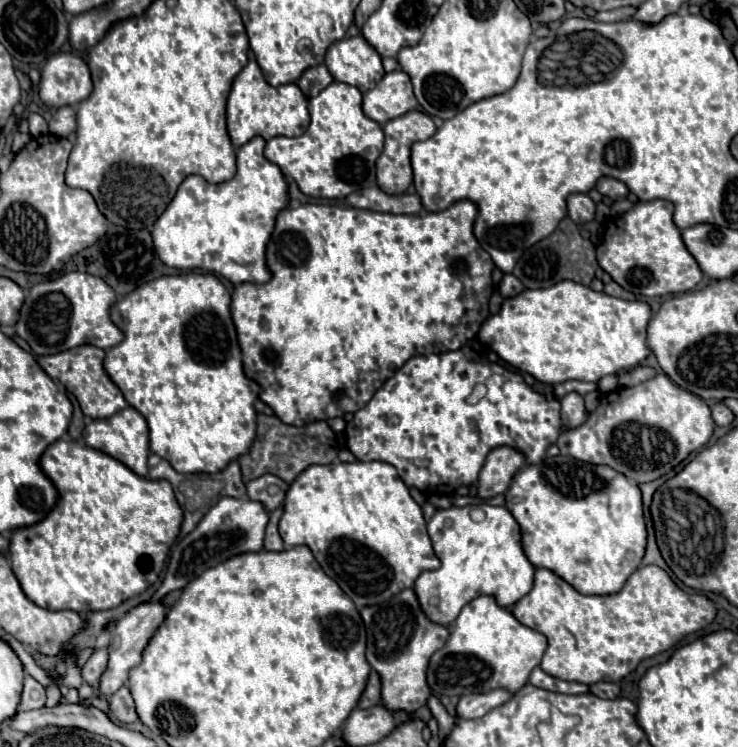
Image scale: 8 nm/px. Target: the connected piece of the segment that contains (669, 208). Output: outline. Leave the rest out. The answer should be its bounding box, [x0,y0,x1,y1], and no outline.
[597,199,703,297]

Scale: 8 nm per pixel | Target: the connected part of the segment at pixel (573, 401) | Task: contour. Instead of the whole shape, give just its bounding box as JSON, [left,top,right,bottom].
[561,391,587,427]

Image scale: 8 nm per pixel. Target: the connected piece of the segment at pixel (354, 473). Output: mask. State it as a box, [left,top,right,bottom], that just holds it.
[279,461,441,609]

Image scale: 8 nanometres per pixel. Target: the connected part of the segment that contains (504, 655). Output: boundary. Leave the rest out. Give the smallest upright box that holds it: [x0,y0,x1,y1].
[427,595,547,697]

